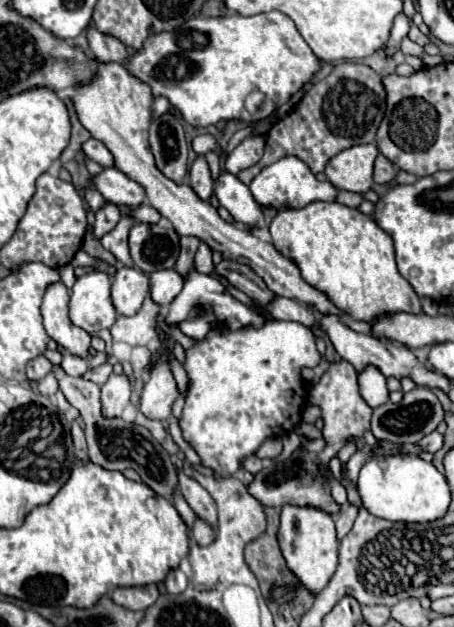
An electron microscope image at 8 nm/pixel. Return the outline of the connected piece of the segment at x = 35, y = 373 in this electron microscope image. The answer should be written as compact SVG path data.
M40 355L40 357L36 357L34 361L28 363L26 375L28 375L28 379L32 379L32 381L40 381L44 375L48 375L48 373L52 371L52 367L54 367L54 365L52 365L44 355Z

